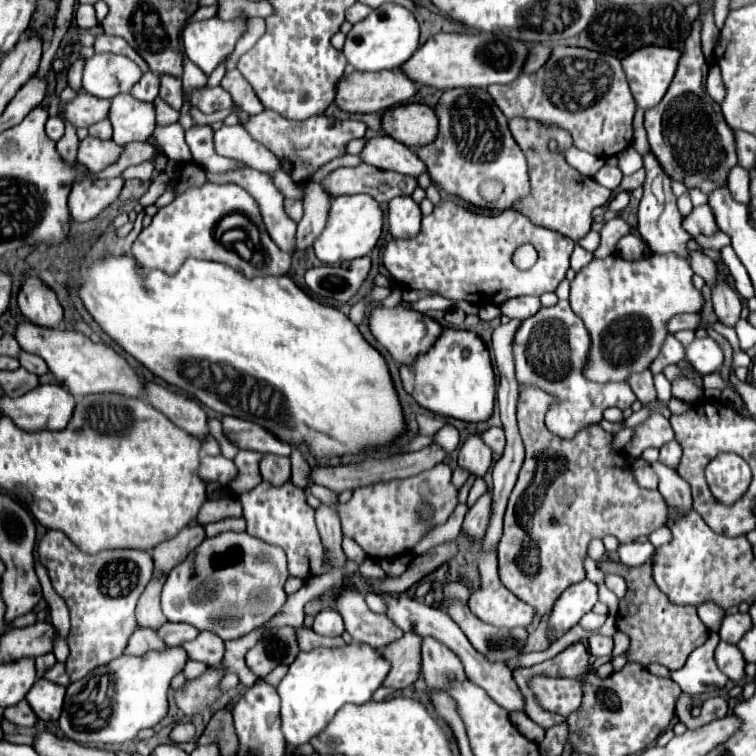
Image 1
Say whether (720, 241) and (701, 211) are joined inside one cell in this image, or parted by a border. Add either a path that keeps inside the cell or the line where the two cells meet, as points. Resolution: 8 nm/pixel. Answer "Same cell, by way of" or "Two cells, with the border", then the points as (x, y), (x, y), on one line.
Two cells, with the border (696, 239), (698, 236), (701, 235), (705, 237), (715, 236), (719, 231)

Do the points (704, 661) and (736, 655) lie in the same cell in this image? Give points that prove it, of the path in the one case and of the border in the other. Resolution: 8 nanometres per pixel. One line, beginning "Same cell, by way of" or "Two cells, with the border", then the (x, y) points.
Two cells, with the border (721, 641), (716, 646), (714, 658), (716, 664), (718, 665), (718, 668), (720, 668), (722, 672), (725, 672), (726, 676), (728, 676), (730, 683)

